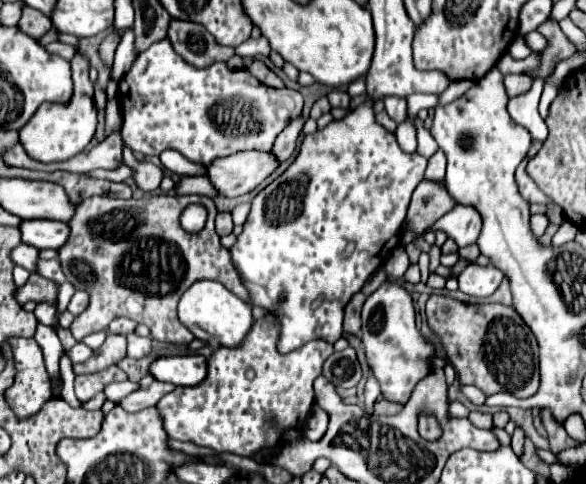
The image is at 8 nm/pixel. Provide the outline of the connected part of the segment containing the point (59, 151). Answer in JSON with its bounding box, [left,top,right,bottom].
[19,53,97,163]

